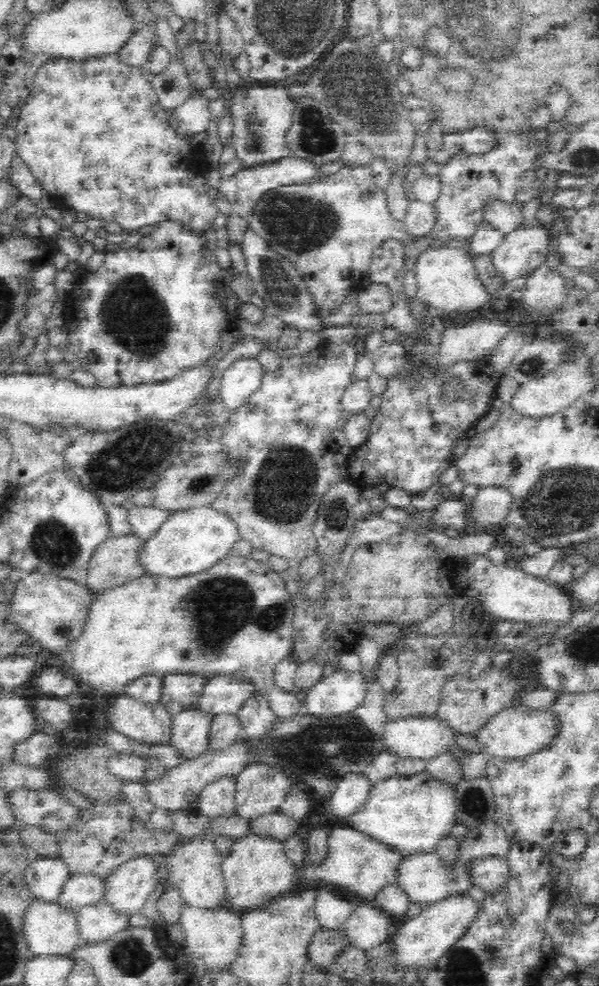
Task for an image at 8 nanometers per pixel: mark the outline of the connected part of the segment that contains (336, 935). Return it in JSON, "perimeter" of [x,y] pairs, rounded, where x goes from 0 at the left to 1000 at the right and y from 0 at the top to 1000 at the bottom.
{"perimeter":[[[533,939],[528,944],[521,944],[518,951],[514,951],[513,977],[548,983],[548,978],[554,977],[563,967],[576,959],[571,940],[561,943],[549,943]]]}

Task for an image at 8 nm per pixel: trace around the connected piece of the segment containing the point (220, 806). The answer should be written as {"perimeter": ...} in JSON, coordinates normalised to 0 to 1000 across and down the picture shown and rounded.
{"perimeter":[[[367,785],[347,792],[327,807],[332,824],[351,828],[381,828],[387,825],[394,788]]]}

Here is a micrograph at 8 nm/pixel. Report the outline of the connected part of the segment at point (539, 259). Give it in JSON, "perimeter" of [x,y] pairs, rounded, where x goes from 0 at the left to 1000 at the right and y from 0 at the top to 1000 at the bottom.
{"perimeter":[[[895,227],[891,231],[868,231],[840,238],[838,245],[818,256],[825,279],[835,286],[873,283],[885,274],[910,266],[915,255],[915,234]]]}

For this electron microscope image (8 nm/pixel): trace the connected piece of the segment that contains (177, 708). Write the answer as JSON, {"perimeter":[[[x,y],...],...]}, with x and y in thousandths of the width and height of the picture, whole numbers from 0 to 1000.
{"perimeter":[[[297,683],[269,685],[265,712],[285,725],[295,725],[319,717],[332,706],[341,687]]]}

